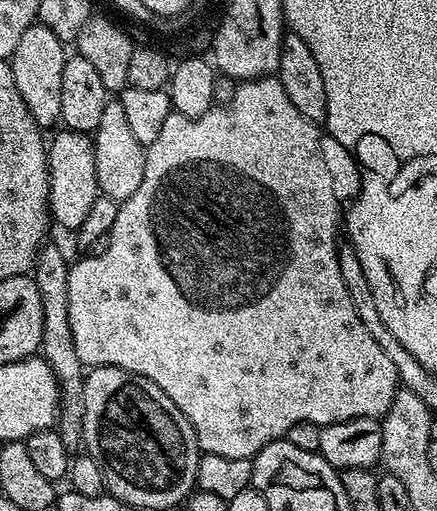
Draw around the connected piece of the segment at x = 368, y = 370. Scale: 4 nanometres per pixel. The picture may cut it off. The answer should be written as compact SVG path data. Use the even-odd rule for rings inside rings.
M276 75L255 77L252 81L239 82L234 91L234 99L225 105L216 105L206 110L200 117L187 117L173 111L166 119L166 123L162 123L162 132L158 134L158 139L154 139L154 143L147 146L146 175L142 178L138 191L134 191L134 195L130 195L130 199L120 202L118 219L114 219L114 227L108 233L109 247L102 254L84 255L84 258L77 265L75 263L69 268L69 299L66 302L66 314L70 317L70 331L73 332L74 347L77 349L78 359L81 360L82 365L85 367L95 367L97 365L122 367L126 371L137 373L154 383L158 383L158 387L162 387L162 391L166 391L166 395L170 395L170 399L174 399L178 411L182 411L182 415L186 415L186 419L190 419L190 423L196 432L196 441L200 444L204 453L226 455L226 459L242 459L243 457L251 459L271 441L281 440L290 431L290 427L293 427L294 423L299 421L322 426L345 421L346 419L354 419L355 417L380 419L390 408L397 393L398 378L394 363L390 363L386 351L382 351L382 347L378 347L378 343L374 343L374 335L370 335L370 331L366 331L366 327L362 327L362 319L358 319L358 311L354 311L354 303L350 303L350 291L346 291L346 283L342 283L343 274L339 270L336 232L339 229L341 232L342 229L340 197L352 199L360 192L360 174L362 170L356 164L355 157L349 153L348 149L342 147L342 143L338 143L338 139L334 139L331 132L324 130L323 133L320 128L321 126L317 122L306 119L306 116L302 115L302 112L290 103L290 98L286 95L285 88L282 87L282 83Z

